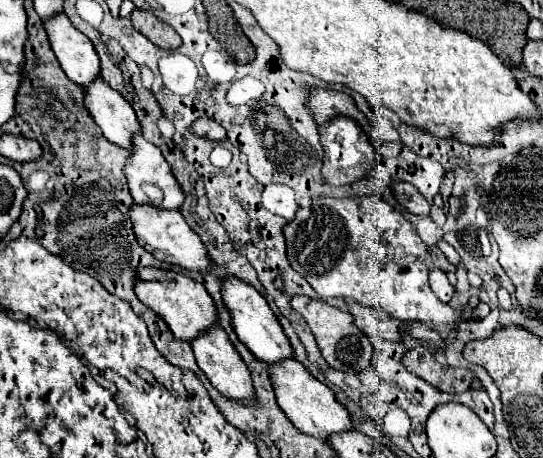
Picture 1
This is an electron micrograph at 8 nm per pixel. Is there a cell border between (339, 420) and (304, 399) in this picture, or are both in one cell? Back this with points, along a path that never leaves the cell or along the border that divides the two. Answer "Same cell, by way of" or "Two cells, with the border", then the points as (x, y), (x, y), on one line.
Same cell, by way of (320, 415)

